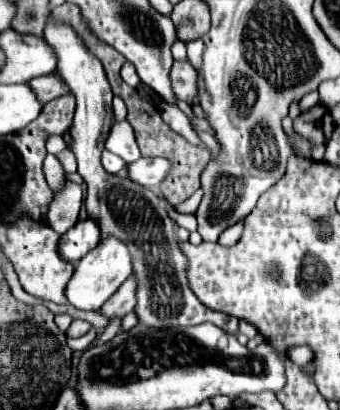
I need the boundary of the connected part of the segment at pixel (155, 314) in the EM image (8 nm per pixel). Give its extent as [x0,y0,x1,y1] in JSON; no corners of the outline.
[45,17,239,335]

